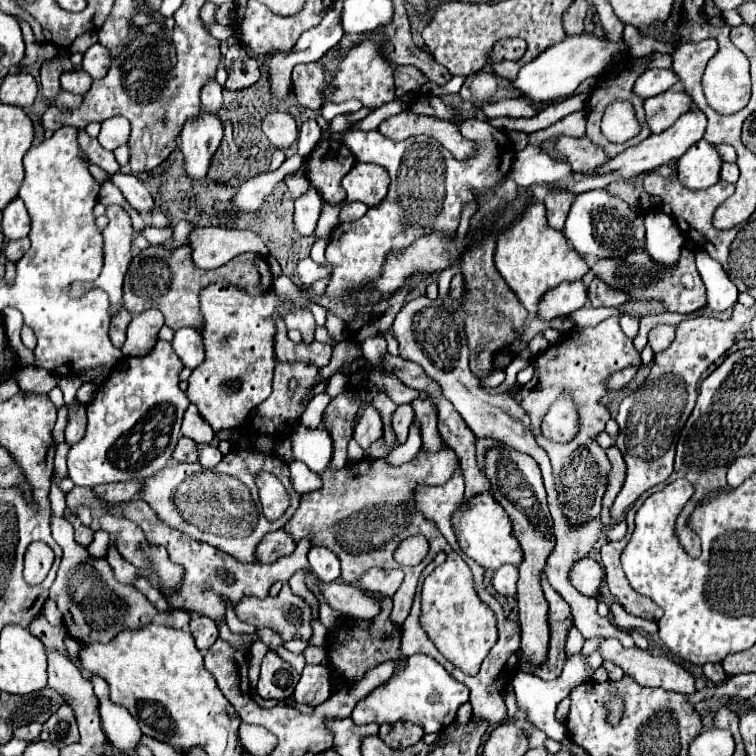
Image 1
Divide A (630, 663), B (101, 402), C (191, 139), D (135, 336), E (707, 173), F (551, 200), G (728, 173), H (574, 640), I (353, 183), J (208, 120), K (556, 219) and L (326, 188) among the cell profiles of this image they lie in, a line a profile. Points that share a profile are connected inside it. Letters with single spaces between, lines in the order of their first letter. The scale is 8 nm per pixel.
A
B
C J
D
E
F K
G
H
I
L

